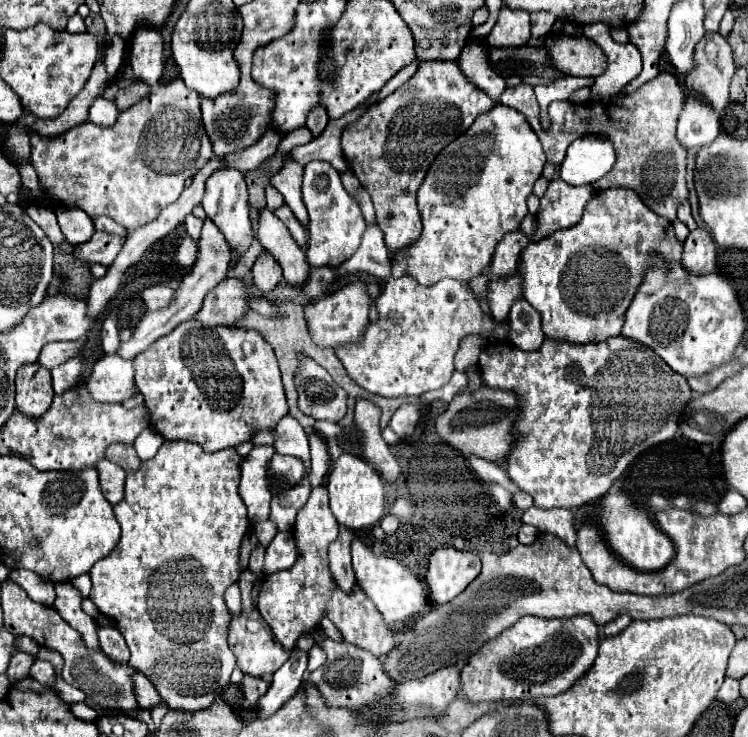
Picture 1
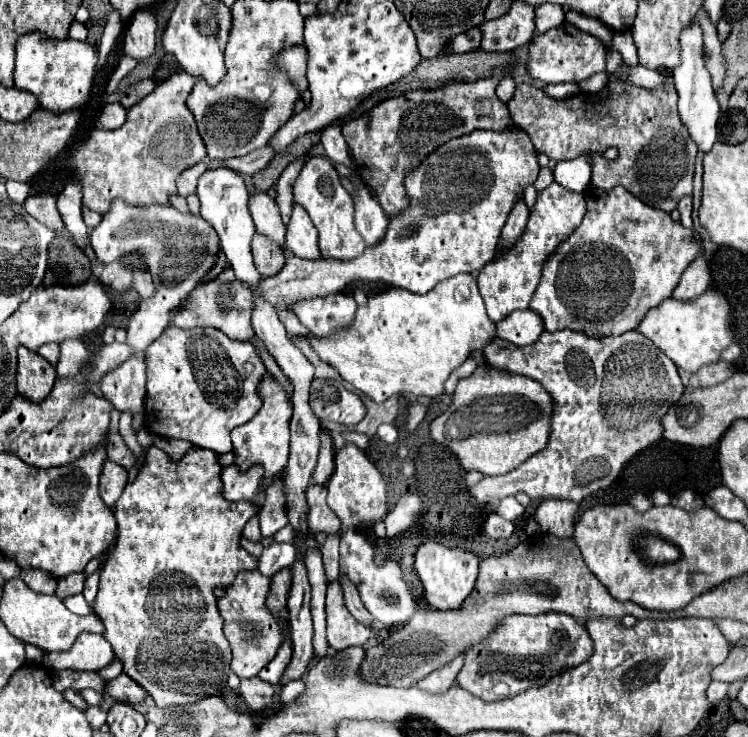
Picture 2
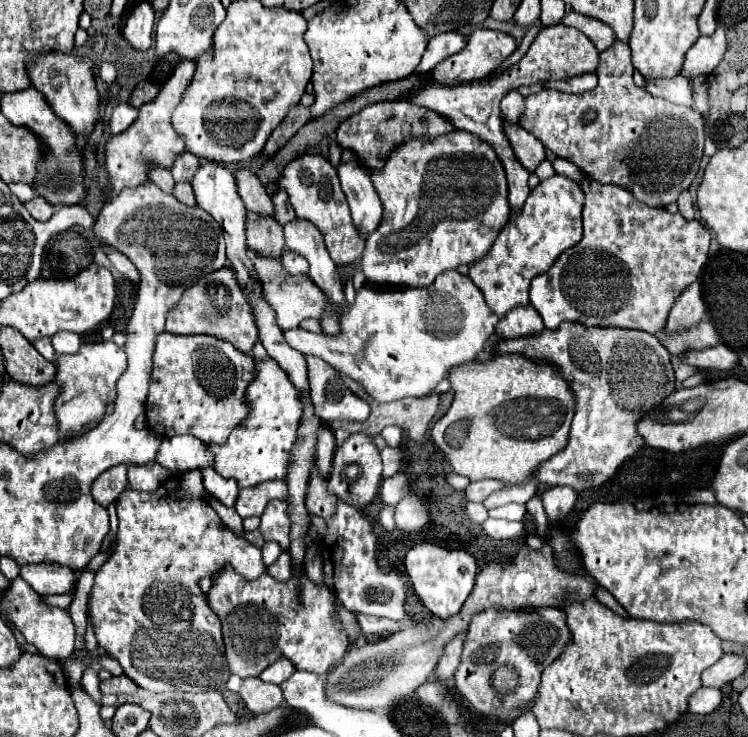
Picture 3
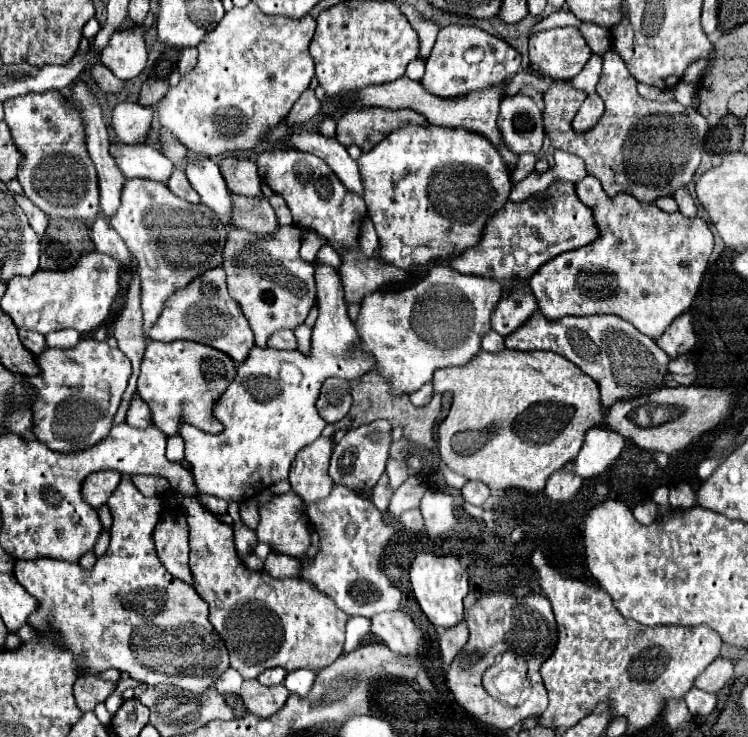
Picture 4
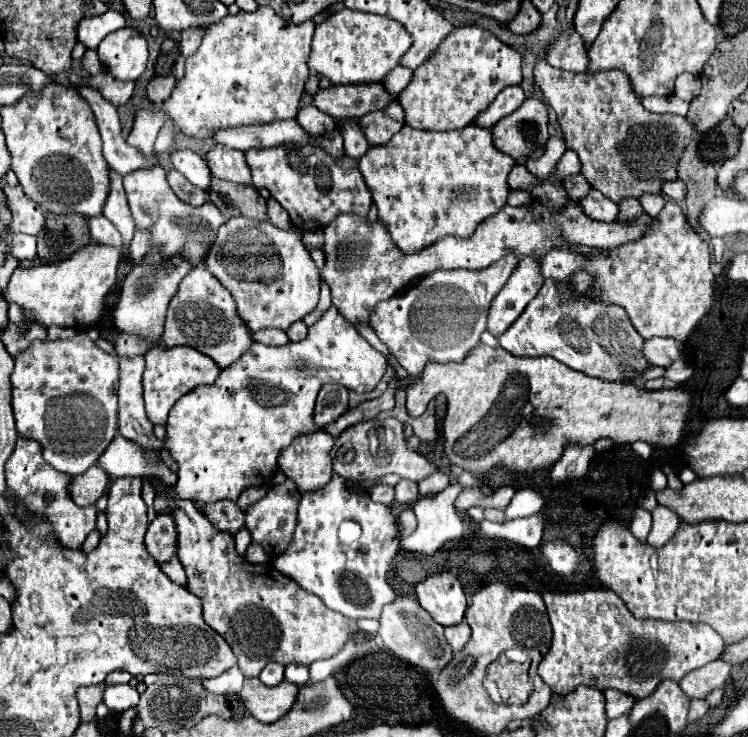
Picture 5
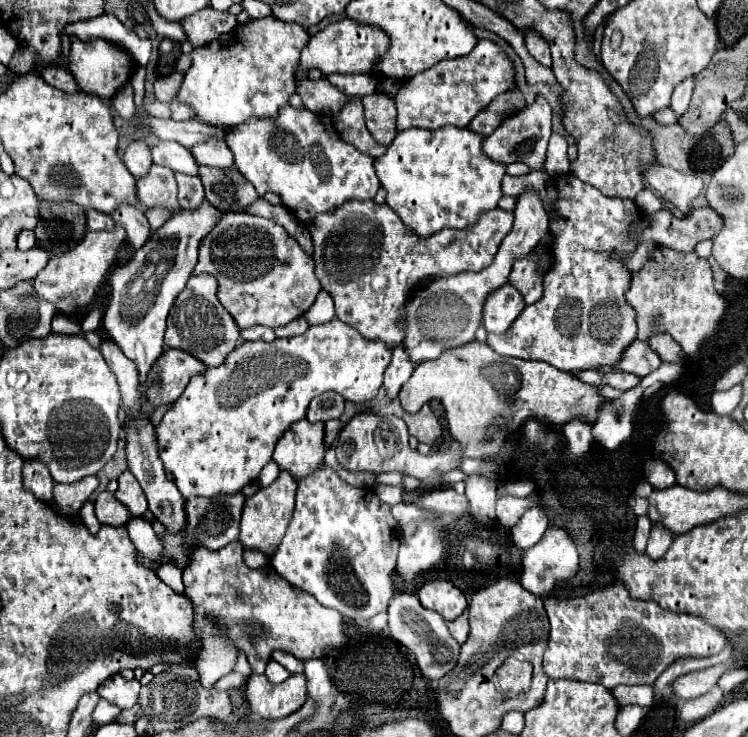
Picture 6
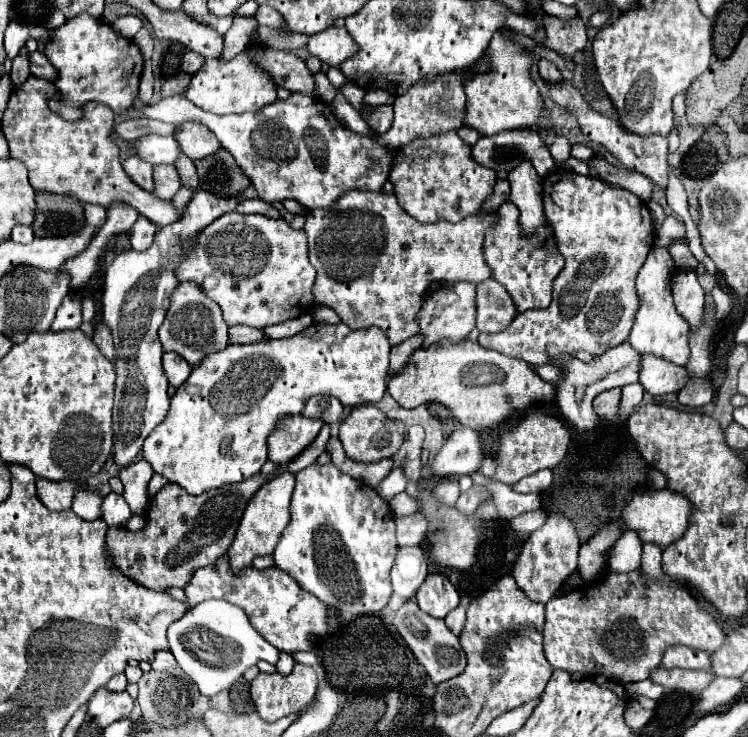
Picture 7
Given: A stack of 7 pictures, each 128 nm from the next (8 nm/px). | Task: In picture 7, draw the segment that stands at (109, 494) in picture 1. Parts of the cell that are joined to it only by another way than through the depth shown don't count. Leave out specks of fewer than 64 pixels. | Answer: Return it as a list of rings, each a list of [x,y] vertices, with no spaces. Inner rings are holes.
[[[36,478],[36,488],[38,488],[38,498],[42,500],[44,506],[48,506],[50,510],[70,510],[74,494],[78,488],[82,488],[84,484],[76,482],[76,480],[60,480],[60,482],[52,482],[52,480],[44,480],[44,478]]]

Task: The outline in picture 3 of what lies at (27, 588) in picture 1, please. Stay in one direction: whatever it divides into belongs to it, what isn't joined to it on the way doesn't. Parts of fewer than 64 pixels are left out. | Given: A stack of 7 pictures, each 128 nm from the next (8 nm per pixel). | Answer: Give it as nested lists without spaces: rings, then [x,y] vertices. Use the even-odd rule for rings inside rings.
[[[28,564],[22,566],[20,576],[38,594],[64,594],[76,584],[76,574],[70,568],[60,568],[58,564]]]

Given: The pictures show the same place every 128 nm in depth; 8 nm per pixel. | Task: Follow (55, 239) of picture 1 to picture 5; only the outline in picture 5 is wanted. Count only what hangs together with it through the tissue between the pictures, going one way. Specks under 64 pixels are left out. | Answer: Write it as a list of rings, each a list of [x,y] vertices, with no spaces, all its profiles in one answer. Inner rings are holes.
[[[4,186],[4,192],[8,196],[8,204],[12,210],[12,224],[10,230],[14,232],[26,232],[26,234],[38,234],[44,226],[44,214],[38,204],[28,200],[20,186]]]

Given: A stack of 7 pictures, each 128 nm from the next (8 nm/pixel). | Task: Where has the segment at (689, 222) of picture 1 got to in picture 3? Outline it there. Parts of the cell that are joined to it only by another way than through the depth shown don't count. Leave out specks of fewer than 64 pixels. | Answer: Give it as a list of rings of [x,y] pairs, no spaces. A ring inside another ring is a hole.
[[[682,192],[680,198],[678,198],[678,208],[680,208],[680,214],[686,218],[686,220],[692,220],[694,218],[694,206],[692,206],[692,198],[690,198],[690,192]]]

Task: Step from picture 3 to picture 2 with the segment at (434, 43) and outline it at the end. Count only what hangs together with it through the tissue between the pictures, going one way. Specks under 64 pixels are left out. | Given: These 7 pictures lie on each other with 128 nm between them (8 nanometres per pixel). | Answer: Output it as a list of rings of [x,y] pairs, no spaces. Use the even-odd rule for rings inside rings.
[[[470,28],[470,30],[458,34],[456,38],[452,38],[452,44],[450,44],[450,50],[448,52],[470,52],[470,50],[476,50],[480,48],[480,28]]]

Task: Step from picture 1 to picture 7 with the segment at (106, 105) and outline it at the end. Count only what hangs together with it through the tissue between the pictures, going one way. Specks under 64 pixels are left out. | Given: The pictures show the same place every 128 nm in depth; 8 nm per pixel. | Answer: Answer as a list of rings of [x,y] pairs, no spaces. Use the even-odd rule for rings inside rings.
[[[252,42],[248,50],[236,54],[232,60],[208,58],[204,68],[192,74],[192,80],[184,92],[184,96],[194,102],[198,108],[212,114],[242,114],[242,112],[258,112],[266,104],[278,100],[274,78],[256,62],[256,54],[264,48],[260,42]],[[132,154],[128,160],[124,160],[124,170],[126,174],[140,186],[146,188],[148,192],[152,190],[154,182],[152,182],[152,168],[150,164],[146,164],[138,154]]]

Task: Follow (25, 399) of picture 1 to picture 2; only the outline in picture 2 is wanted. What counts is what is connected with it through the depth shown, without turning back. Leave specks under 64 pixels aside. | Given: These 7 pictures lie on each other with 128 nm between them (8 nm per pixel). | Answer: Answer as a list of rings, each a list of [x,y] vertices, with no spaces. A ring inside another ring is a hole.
[[[28,348],[18,350],[18,394],[26,396],[30,402],[42,402],[50,394],[56,370],[40,354]]]

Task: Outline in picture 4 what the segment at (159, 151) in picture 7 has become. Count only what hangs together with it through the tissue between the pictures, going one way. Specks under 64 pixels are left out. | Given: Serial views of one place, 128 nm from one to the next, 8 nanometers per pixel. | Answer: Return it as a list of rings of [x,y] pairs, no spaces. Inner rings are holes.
[[[192,158],[186,164],[186,176],[192,188],[200,194],[202,204],[206,204],[220,222],[230,228],[232,216],[232,192],[218,168],[218,164],[210,158]]]

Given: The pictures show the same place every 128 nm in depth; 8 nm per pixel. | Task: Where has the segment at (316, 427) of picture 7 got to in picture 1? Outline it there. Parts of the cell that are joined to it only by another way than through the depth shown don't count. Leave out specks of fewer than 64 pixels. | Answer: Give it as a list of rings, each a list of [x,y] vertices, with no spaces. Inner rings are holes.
[[[320,484],[318,488],[312,488],[312,494],[306,506],[298,512],[298,518],[296,518],[294,540],[300,552],[298,560],[290,570],[264,576],[260,596],[258,596],[260,616],[272,628],[278,642],[284,644],[284,648],[288,650],[294,648],[294,642],[298,640],[298,636],[314,632],[320,626],[322,618],[328,616],[334,622],[334,626],[342,632],[346,642],[356,644],[358,648],[372,652],[376,658],[384,660],[384,656],[396,648],[394,632],[384,624],[380,610],[358,588],[358,584],[352,588],[350,594],[342,592],[336,586],[336,580],[328,566],[328,546],[330,542],[336,540],[336,532],[338,532],[338,526],[328,504],[328,490],[326,486]]]

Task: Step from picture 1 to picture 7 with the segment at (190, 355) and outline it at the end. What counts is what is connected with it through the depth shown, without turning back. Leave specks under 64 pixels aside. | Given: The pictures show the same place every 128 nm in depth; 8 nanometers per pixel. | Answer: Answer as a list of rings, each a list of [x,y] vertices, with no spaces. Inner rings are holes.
[[[172,352],[162,356],[162,364],[164,364],[164,374],[166,374],[170,386],[174,386],[174,388],[180,388],[180,384],[184,384],[192,372],[190,364],[182,356],[176,356]]]

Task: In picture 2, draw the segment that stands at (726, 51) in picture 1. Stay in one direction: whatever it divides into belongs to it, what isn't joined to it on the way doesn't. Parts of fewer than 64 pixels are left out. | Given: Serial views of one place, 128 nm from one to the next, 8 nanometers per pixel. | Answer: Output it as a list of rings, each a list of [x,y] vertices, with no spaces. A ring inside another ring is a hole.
[[[702,10],[698,12],[698,20],[700,20],[702,32],[704,32],[704,62],[712,76],[712,86],[720,88],[726,78],[726,60],[724,60],[724,52],[722,52],[722,42],[718,40],[716,26],[708,20],[708,16],[704,16]]]

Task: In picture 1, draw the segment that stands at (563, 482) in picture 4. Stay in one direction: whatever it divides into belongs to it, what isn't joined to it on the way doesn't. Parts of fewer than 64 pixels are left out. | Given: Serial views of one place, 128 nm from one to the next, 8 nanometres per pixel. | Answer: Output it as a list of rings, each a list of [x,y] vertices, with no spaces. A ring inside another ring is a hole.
[[[528,508],[522,516],[524,524],[532,524],[542,532],[550,532],[558,536],[564,544],[574,548],[576,544],[576,528],[574,528],[574,514],[572,510],[540,510],[540,508]]]

